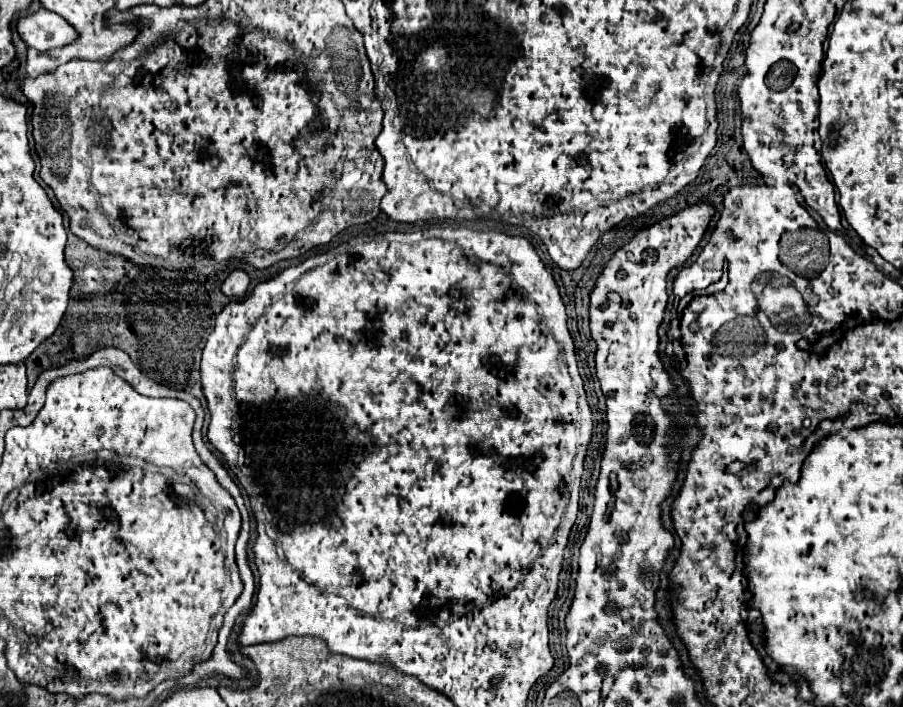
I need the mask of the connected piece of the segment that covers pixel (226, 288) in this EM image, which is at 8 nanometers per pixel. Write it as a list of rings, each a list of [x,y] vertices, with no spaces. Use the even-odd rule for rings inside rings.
[[[233,271],[233,273],[229,273],[229,277],[223,281],[221,291],[223,291],[227,297],[241,299],[241,297],[247,293],[247,287],[249,287],[249,275],[247,275],[245,271]]]

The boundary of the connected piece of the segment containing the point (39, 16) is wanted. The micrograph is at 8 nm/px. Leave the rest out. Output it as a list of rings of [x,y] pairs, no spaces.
[[[39,9],[31,15],[25,15],[17,21],[19,37],[37,51],[49,51],[63,45],[69,45],[77,39],[75,29],[59,15]]]

